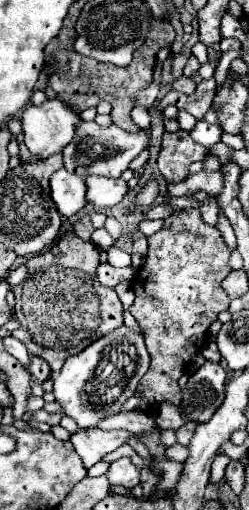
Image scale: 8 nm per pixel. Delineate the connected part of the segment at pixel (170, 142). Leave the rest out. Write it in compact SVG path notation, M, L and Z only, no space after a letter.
M164 132L158 168L166 182L182 182L188 176L190 165L198 160L195 156L206 156L206 150L204 146L192 142L188 132Z

